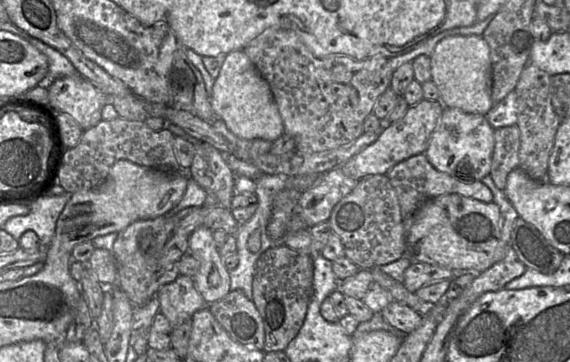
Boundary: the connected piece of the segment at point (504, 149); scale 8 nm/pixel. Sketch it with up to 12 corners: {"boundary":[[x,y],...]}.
{"boundary":[[517,124],[495,129],[490,176],[505,190],[519,167]]}

